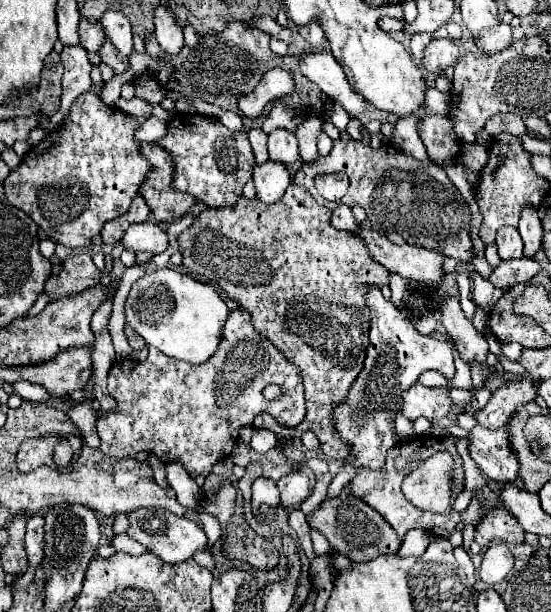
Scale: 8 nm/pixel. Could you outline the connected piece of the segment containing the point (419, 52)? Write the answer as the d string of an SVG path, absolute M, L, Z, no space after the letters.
M417 33L417 35L411 37L409 49L411 49L411 55L413 55L415 61L423 57L423 49L425 49L425 45L427 45L429 41L431 41L431 35L429 35L429 33Z

